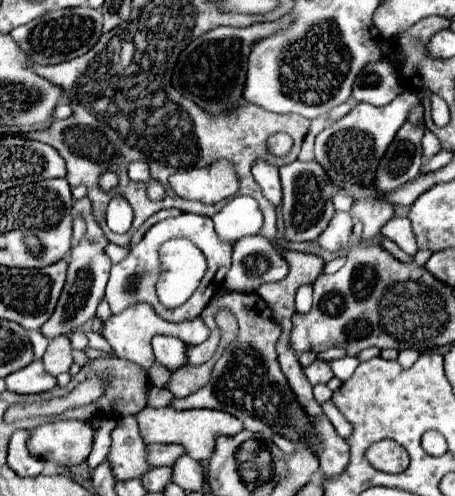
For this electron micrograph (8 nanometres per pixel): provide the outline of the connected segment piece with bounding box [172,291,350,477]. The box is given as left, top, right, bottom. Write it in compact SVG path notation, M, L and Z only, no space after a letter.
M228 291L220 299L212 299L202 313L202 319L210 327L210 337L200 343L200 345L190 345L188 349L188 363L200 365L208 361L222 339L220 329L216 329L214 321L214 311L228 309L236 319L238 319L238 339L226 349L222 359L218 359L218 365L214 367L212 381L202 387L200 391L184 397L184 399L174 399L172 407L174 409L192 409L192 407L208 407L208 409L220 409L226 413L232 413L244 423L244 429L250 429L254 433L266 433L268 427L272 433L278 433L294 443L304 443L310 447L314 453L320 457L320 469L326 477L338 477L348 461L350 461L350 445L346 439L342 439L330 425L328 417L320 417L312 421L302 407L298 405L294 393L288 387L286 377L280 371L278 365L278 355L276 355L276 341L280 337L280 327L272 315L272 309L266 305L266 301L258 293L242 293L242 291Z

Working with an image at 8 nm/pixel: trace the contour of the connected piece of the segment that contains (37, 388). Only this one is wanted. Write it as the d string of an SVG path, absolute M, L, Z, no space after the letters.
M32 361L28 367L6 377L6 387L20 395L44 393L50 391L54 385L56 385L56 377L44 369L42 361Z

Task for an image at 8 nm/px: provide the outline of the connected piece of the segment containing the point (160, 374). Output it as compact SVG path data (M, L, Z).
M155 363L148 371L148 378L152 385L165 388L169 382L171 372L160 364Z

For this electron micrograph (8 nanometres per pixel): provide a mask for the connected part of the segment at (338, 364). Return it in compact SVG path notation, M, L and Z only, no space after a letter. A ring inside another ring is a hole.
M342 357L342 359L336 359L336 361L330 361L330 367L340 381L346 381L354 373L358 363L360 361L356 357Z

